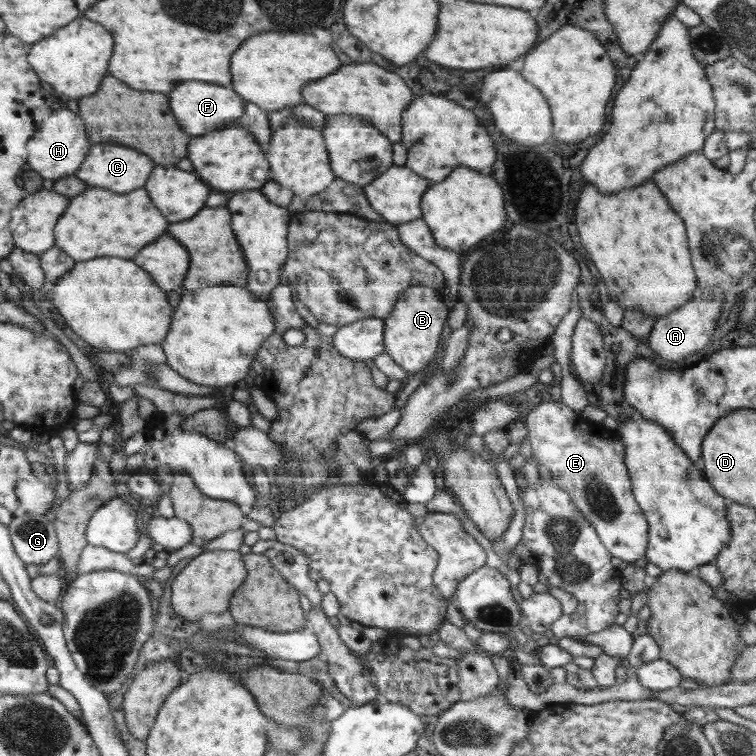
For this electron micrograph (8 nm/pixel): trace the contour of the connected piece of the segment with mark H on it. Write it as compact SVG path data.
M57 107L54 114L48 120L45 120L40 133L30 141L29 158L32 169L44 178L52 178L53 181L76 174L82 168L82 164L86 162L86 158L92 150L86 128L84 117L80 113L73 112L68 108Z

